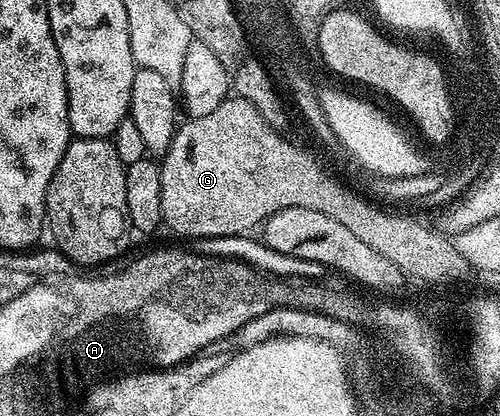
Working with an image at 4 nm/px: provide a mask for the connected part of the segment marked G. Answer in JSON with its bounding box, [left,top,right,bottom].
[159,98,470,283]

